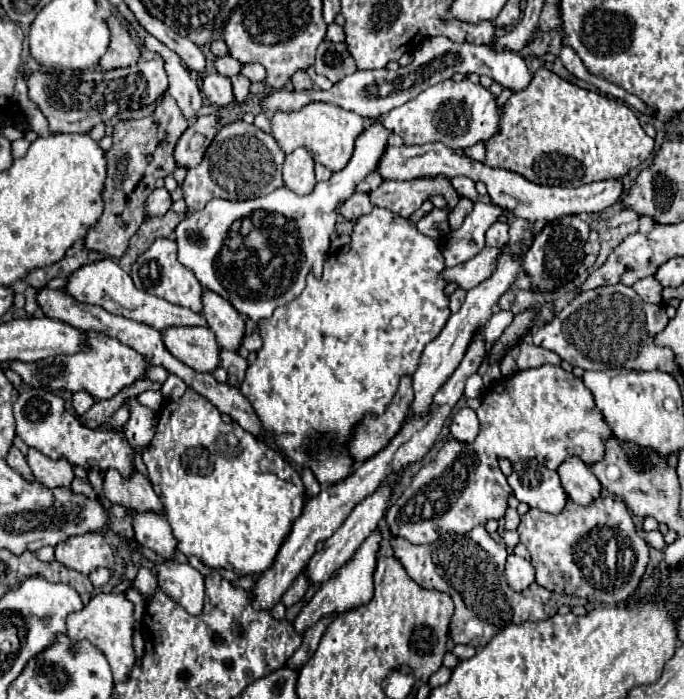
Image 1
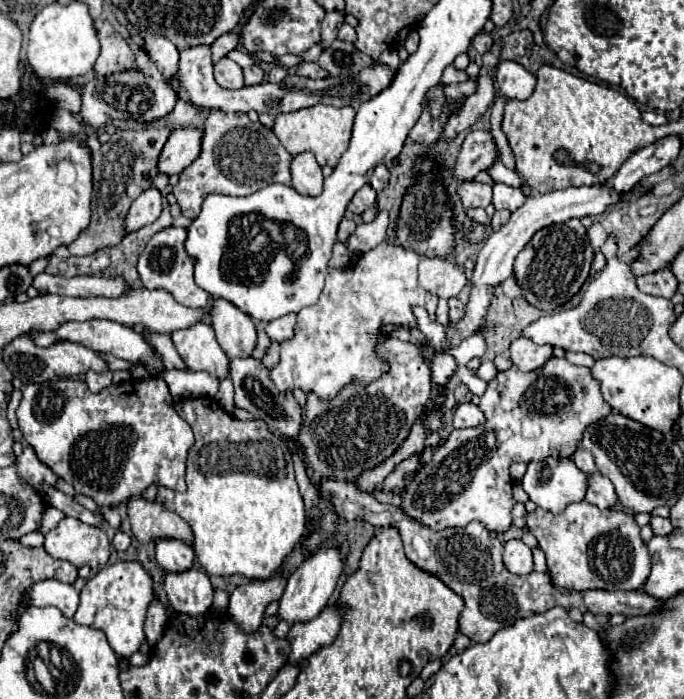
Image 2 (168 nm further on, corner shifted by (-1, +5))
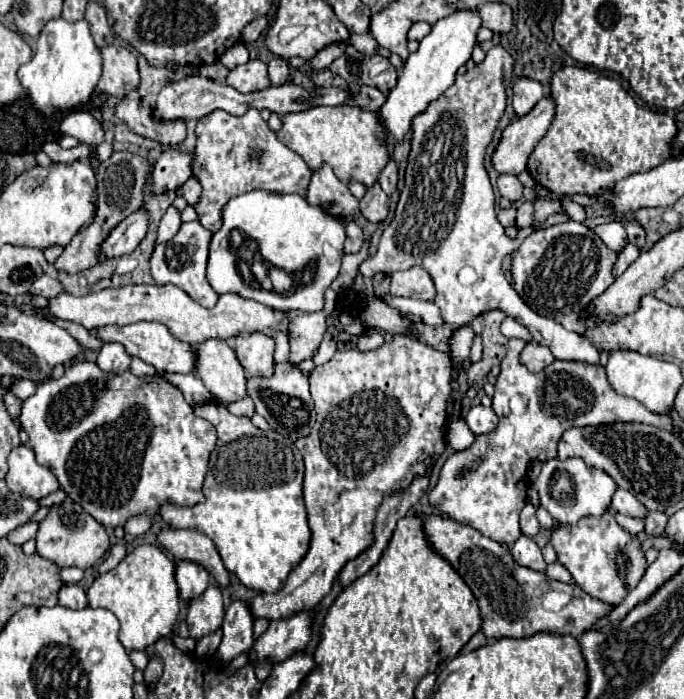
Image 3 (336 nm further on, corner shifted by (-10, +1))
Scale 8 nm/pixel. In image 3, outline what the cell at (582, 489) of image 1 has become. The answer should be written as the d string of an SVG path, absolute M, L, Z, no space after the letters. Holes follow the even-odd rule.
M618 489L614 493L612 509L618 513L624 513L624 515L630 515L630 517L642 517L644 519L648 515L648 509L630 491L624 491L624 489Z

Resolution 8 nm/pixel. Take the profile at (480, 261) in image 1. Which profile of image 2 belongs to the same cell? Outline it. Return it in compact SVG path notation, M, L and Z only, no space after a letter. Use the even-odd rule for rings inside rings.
M423 257L419 263L419 283L437 297L449 299L467 285L467 275L453 259Z

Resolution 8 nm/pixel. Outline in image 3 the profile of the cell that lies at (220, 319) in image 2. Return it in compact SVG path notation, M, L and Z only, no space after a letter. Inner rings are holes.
M250 333L248 337L232 339L232 347L238 355L238 361L248 375L268 377L274 371L274 339L266 333Z

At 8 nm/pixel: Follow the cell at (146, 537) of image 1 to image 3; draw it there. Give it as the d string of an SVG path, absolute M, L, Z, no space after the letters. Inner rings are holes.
M180 561L176 569L176 583L180 589L180 597L190 603L206 591L206 587L210 585L210 575L202 565Z

